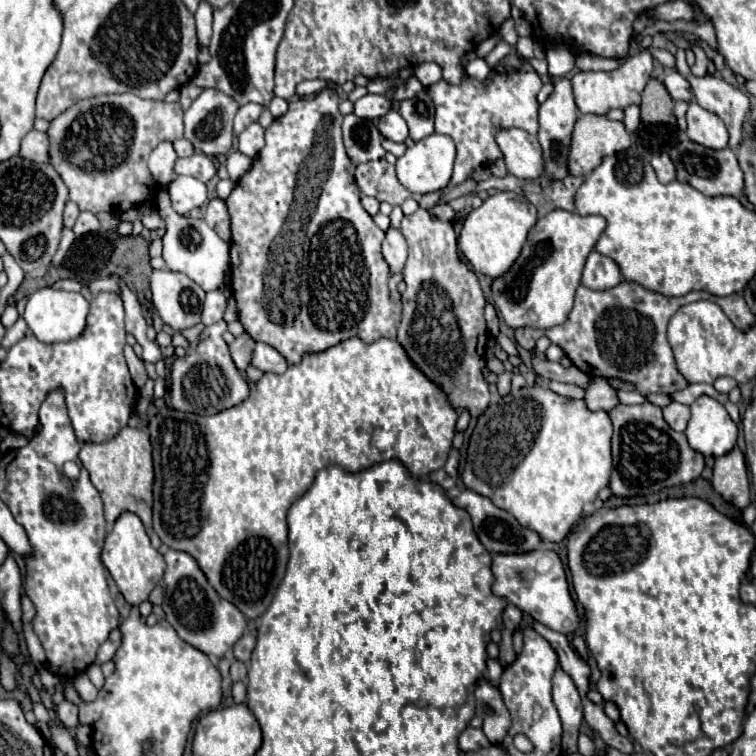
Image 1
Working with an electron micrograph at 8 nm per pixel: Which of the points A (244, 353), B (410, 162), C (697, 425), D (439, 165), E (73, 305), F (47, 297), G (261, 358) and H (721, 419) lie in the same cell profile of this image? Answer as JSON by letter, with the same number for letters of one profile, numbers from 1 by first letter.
{"A":1,"B":2,"C":3,"D":2,"E":4,"F":4,"G":5,"H":3}

